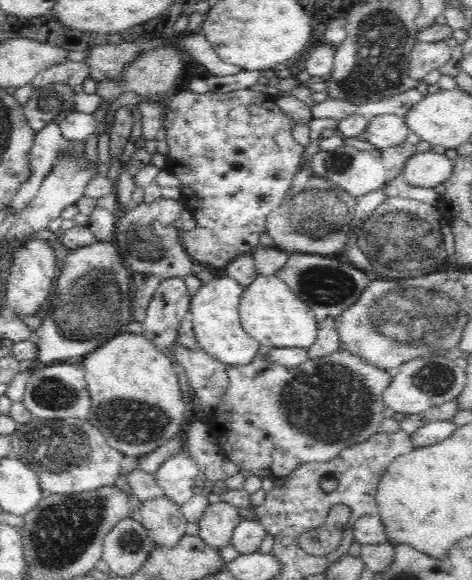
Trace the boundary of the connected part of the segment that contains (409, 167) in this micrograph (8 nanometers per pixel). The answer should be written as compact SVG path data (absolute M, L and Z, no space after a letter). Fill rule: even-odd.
M432 150L415 153L406 160L400 177L411 186L434 188L452 175L453 165L454 160L445 153L439 154Z

